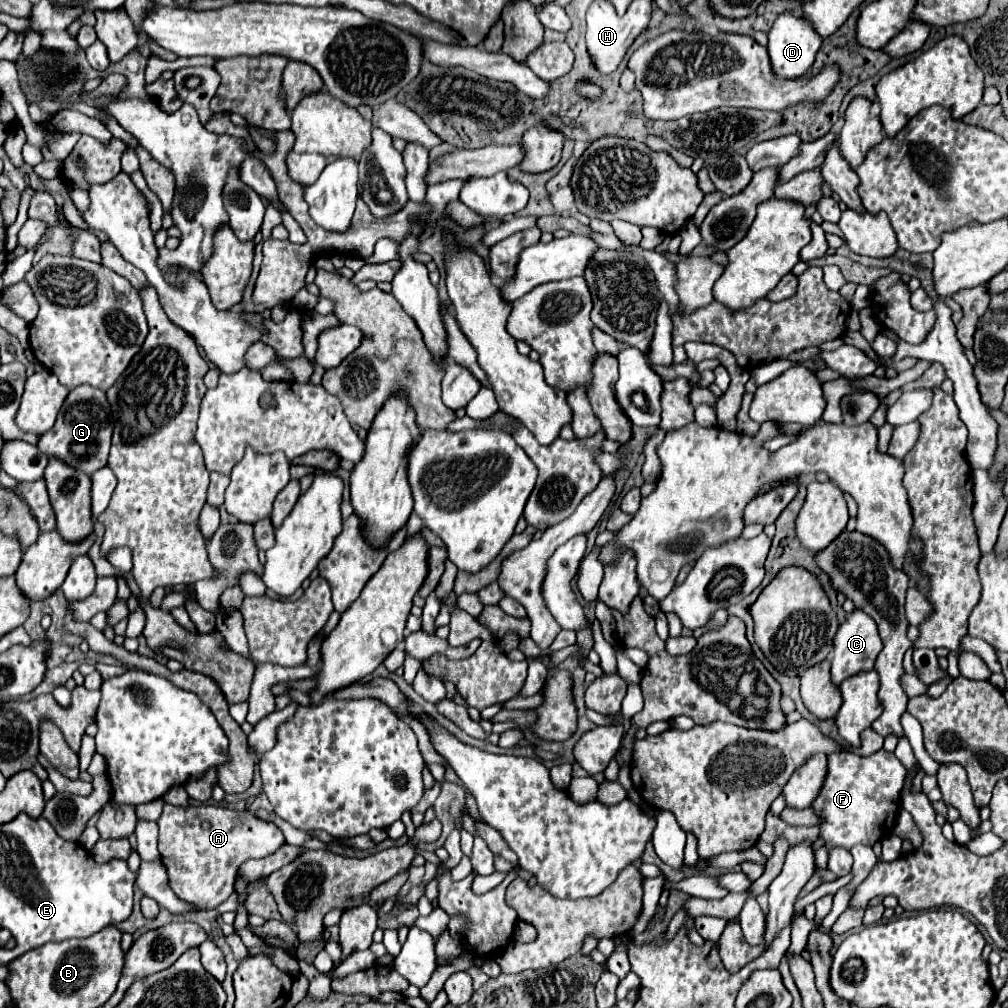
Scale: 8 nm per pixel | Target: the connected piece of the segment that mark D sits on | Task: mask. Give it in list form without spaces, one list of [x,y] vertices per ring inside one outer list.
[[[789,12],[781,14],[769,32],[769,46],[767,46],[773,74],[783,80],[803,78],[807,70],[813,66],[819,48],[821,48],[821,38],[817,36],[817,32],[813,32],[813,28],[809,28],[809,24],[805,24],[805,20]]]

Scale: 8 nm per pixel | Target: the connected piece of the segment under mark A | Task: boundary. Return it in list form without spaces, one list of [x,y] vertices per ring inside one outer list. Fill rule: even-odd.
[[[165,804],[163,814],[157,820],[157,826],[159,826],[159,852],[161,852],[161,862],[167,868],[169,886],[179,900],[191,904],[195,910],[217,908],[233,894],[233,882],[235,882],[237,870],[245,860],[265,858],[285,844],[285,838],[275,824],[253,816],[251,812],[237,812],[223,806],[177,808],[177,806]]]

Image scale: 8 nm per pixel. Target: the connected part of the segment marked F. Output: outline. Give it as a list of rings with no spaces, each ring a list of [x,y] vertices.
[[[879,750],[871,756],[857,756],[851,752],[839,752],[829,756],[829,774],[827,780],[821,788],[821,794],[815,798],[813,808],[823,816],[821,822],[821,836],[825,838],[825,846],[821,850],[815,852],[817,858],[817,866],[819,868],[827,868],[827,850],[831,846],[841,846],[850,850],[855,844],[867,844],[873,846],[877,840],[885,838],[891,834],[893,826],[895,826],[895,814],[901,806],[901,788],[903,788],[903,780],[905,780],[905,768],[903,764],[895,758],[895,754]]]

